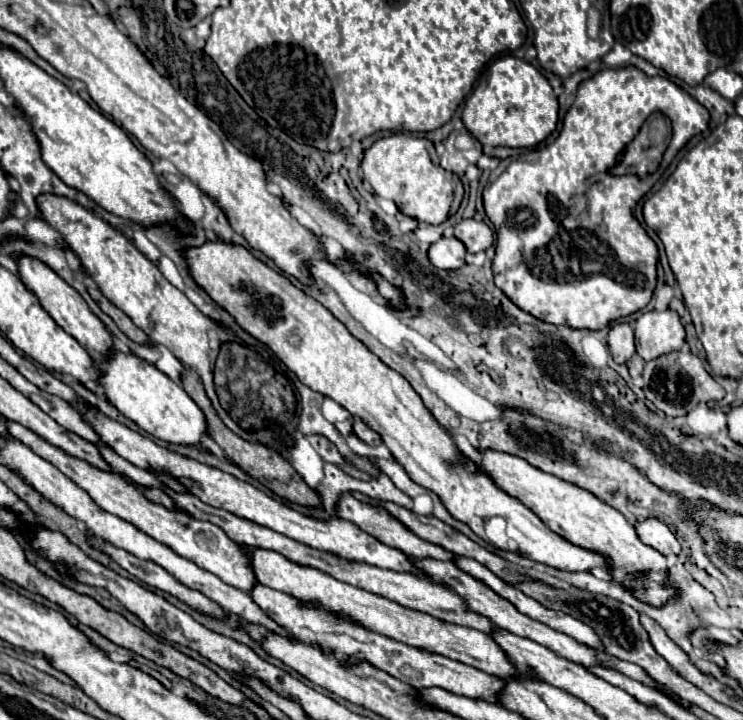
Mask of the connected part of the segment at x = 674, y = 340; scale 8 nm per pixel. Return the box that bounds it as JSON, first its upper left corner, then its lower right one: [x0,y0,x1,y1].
[635,310,685,362]

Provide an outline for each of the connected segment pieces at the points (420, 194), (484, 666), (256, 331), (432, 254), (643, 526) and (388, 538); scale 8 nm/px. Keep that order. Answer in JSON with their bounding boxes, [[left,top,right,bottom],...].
[[361,132,463,224],[239,544,537,680],[185,240,607,572],[429,238,465,270],[635,518,681,556],[337,494,455,562]]

